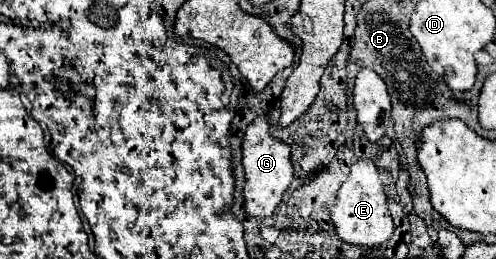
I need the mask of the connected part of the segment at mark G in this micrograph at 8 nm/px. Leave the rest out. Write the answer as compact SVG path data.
M267 114L255 118L243 138L243 168L245 168L245 188L243 188L243 196L245 196L245 206L243 210L249 216L257 216L257 218L265 218L271 216L273 210L279 206L283 192L289 188L291 180L293 180L293 164L291 164L291 146L285 144L283 140L277 140L271 136L269 132L269 118Z

